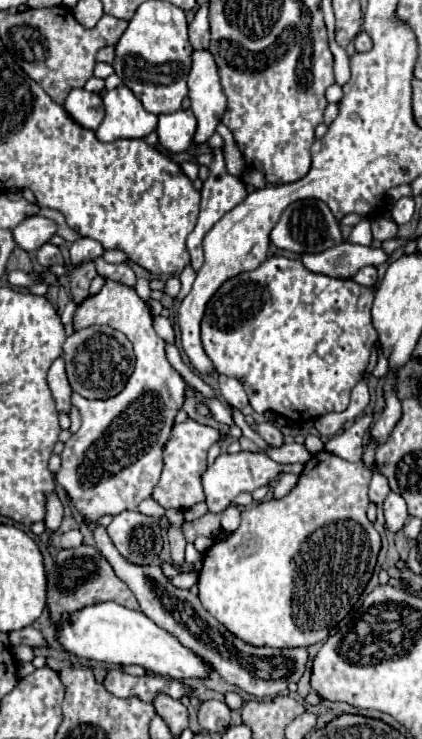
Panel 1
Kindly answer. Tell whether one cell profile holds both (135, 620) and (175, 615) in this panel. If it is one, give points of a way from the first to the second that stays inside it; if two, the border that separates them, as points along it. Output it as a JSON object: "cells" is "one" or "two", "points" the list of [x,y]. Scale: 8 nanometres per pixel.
{"cells":"two","points":[[139,609],[160,628],[173,634],[174,638],[177,638],[186,648],[193,650],[194,654],[197,654],[198,658],[201,658],[204,662]]}

